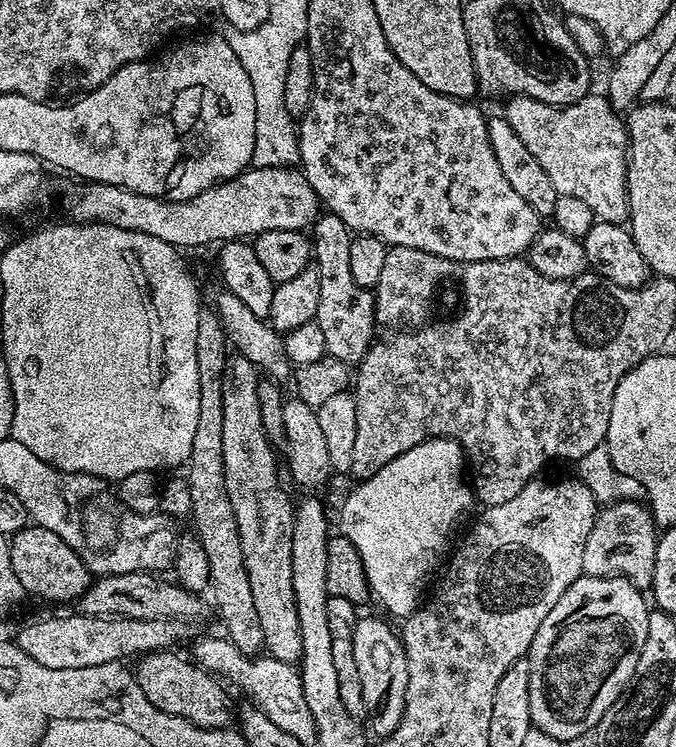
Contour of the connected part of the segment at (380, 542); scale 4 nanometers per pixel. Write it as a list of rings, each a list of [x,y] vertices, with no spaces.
[[[433,438],[431,440],[423,440],[418,446],[414,446],[410,450],[406,450],[398,458],[394,458],[386,466],[379,468],[375,474],[367,478],[361,479],[360,484],[348,497],[344,500],[344,505],[340,508],[340,528],[339,531],[356,547],[358,554],[362,558],[362,566],[366,570],[366,578],[368,586],[373,597],[380,599],[380,604],[389,612],[387,615],[400,616],[399,618],[407,618],[420,607],[425,599],[426,591],[424,587],[428,584],[428,575],[436,568],[436,559],[439,558],[440,552],[447,553],[448,539],[452,536],[452,531],[460,524],[460,519],[471,510],[474,505],[474,488],[471,483],[464,481],[464,468],[466,472],[466,457],[464,449],[451,438]]]

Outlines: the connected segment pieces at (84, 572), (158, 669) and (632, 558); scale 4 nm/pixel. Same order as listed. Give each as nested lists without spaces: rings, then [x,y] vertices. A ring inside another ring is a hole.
[[[39,526],[27,527],[21,527],[10,536],[10,562],[14,565],[14,574],[18,574],[18,582],[22,582],[25,593],[29,597],[37,596],[40,600],[79,601],[94,579],[82,558],[78,558],[78,554],[66,546],[58,534],[54,534],[54,530]]]
[[[176,650],[149,652],[135,661],[134,679],[138,686],[142,686],[142,694],[146,694],[148,701],[158,710],[181,716],[199,728],[227,729],[231,725],[228,723],[234,720],[234,708],[232,712],[232,704],[228,701],[229,689],[213,673],[201,668],[187,655],[179,656],[178,653]]]
[[[626,500],[601,507],[596,513],[596,521],[590,530],[590,538],[586,540],[586,550],[582,552],[582,573],[598,578],[626,578],[638,589],[651,589],[657,539],[658,525],[652,519],[652,509],[647,503],[640,500]]]

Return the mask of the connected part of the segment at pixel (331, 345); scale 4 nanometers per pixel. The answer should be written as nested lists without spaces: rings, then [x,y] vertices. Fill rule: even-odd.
[[[325,211],[316,217],[316,221],[310,228],[310,239],[312,241],[312,254],[314,266],[318,270],[318,310],[316,311],[315,324],[320,327],[322,334],[326,337],[326,353],[341,360],[349,366],[359,365],[361,359],[374,343],[372,331],[376,328],[378,317],[376,314],[376,298],[369,289],[358,286],[354,282],[354,274],[350,274],[350,242],[353,233],[333,212]]]

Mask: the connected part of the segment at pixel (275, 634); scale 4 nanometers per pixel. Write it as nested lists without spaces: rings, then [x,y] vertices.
[[[239,354],[229,359],[222,377],[222,462],[225,470],[226,494],[237,518],[238,534],[242,542],[242,558],[246,562],[246,574],[250,578],[250,591],[254,594],[254,607],[258,609],[258,622],[262,626],[267,655],[276,660],[299,661],[302,654],[302,630],[298,630],[298,606],[294,606],[294,577],[290,574],[290,546],[294,542],[294,500],[288,497],[280,485],[276,473],[274,447],[268,441],[262,426],[258,402],[258,386],[261,377],[258,369],[246,357]]]

